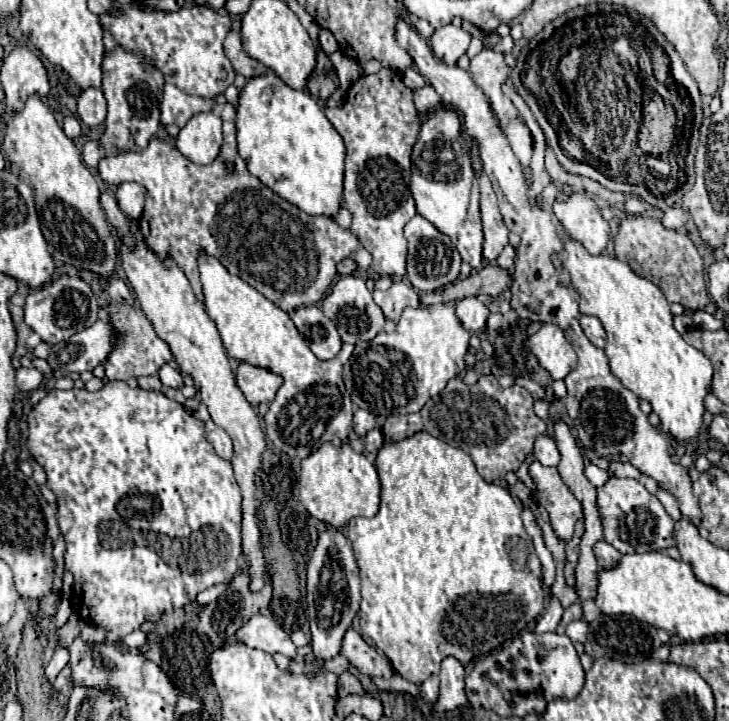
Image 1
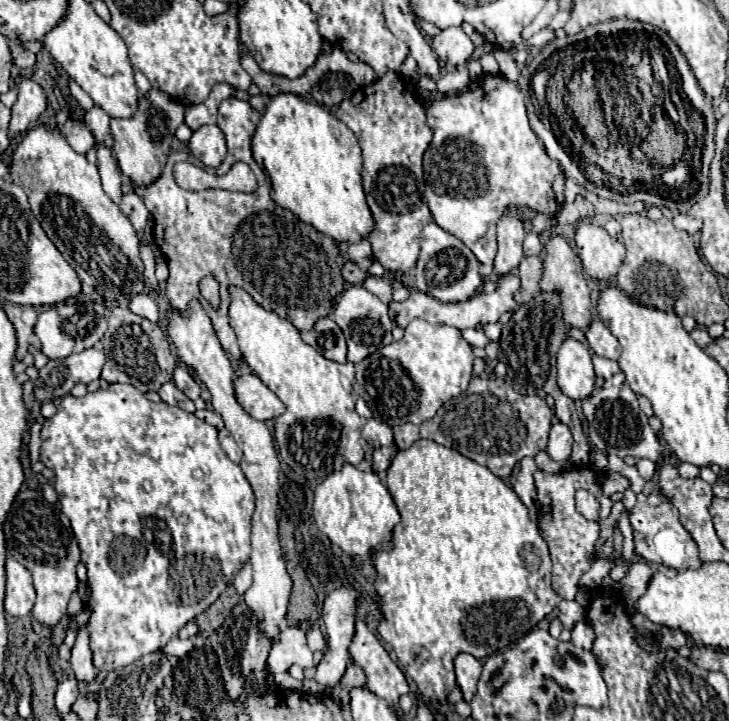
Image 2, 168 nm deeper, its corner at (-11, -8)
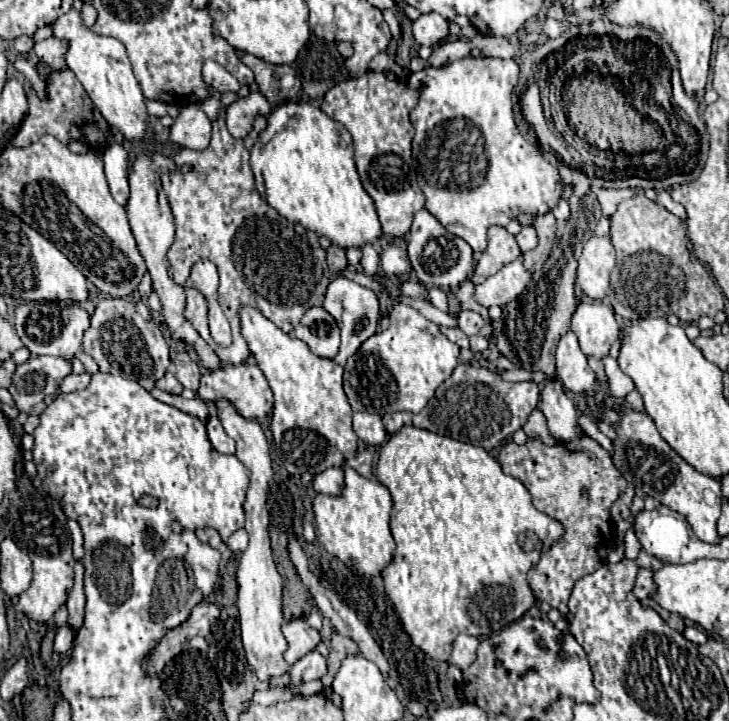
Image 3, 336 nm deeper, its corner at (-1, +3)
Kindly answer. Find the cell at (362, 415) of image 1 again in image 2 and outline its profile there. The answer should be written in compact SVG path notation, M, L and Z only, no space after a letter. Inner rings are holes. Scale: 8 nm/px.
M368 419L368 423L362 429L362 437L372 447L390 447L390 445L394 445L392 429L386 423L380 423L380 421L374 421L374 419Z

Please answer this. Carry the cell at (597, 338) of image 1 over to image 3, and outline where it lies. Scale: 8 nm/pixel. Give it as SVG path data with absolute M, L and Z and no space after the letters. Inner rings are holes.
M580 302L572 316L570 328L578 336L582 352L592 358L604 358L618 338L614 310L612 306L606 306L602 302L598 304Z

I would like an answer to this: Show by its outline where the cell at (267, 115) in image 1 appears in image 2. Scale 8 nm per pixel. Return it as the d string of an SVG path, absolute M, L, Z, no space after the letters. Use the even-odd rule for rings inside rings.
M280 93L272 97L254 133L252 153L256 163L268 173L272 181L274 203L292 211L300 221L312 225L316 231L328 235L336 243L358 243L374 231L374 217L362 189L362 151L358 139L320 103L306 101L290 93Z

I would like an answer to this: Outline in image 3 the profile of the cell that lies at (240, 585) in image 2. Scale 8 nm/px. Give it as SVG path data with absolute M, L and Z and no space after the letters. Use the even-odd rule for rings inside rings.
M244 530L234 532L234 534L228 538L226 546L230 548L230 552L232 552L232 554L242 554L242 552L246 550L246 546L248 546L248 534L246 534Z

